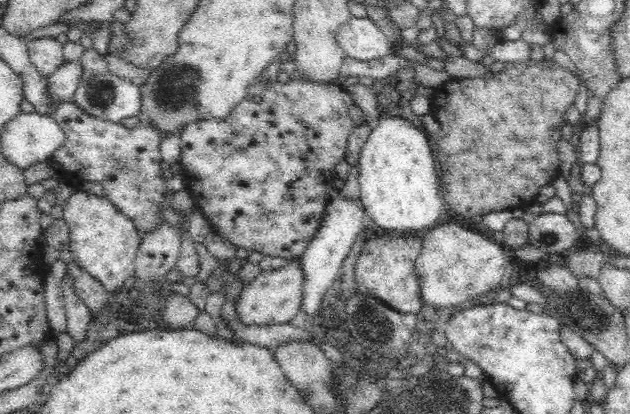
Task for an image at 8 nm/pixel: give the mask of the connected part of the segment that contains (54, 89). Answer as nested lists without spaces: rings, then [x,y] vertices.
[[[64,61],[61,66],[55,69],[53,74],[47,76],[51,105],[73,98],[83,72],[84,68],[80,61]]]

